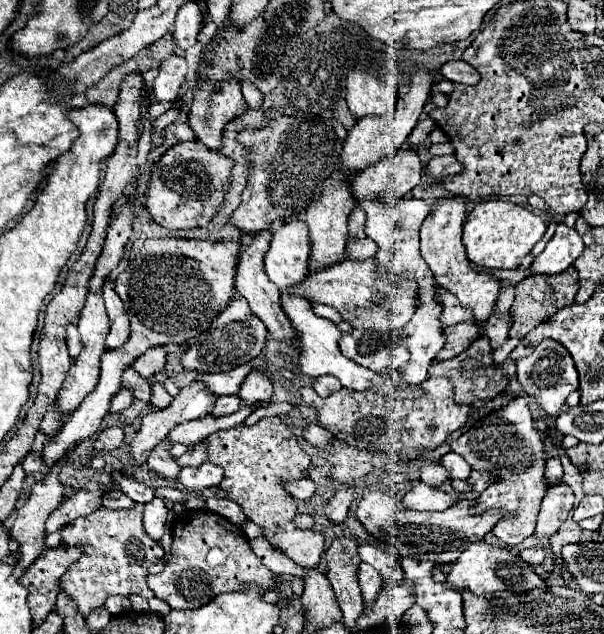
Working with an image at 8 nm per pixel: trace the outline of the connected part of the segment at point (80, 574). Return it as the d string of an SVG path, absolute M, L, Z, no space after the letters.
M136 504L130 510L108 510L102 506L84 520L74 520L74 526L64 526L62 532L64 546L84 546L80 560L74 562L60 580L60 590L68 592L70 598L76 600L76 606L84 616L94 608L104 606L104 600L110 594L138 594L147 600L155 596L146 584L146 574L148 566L162 560L164 550L142 526L142 504Z

